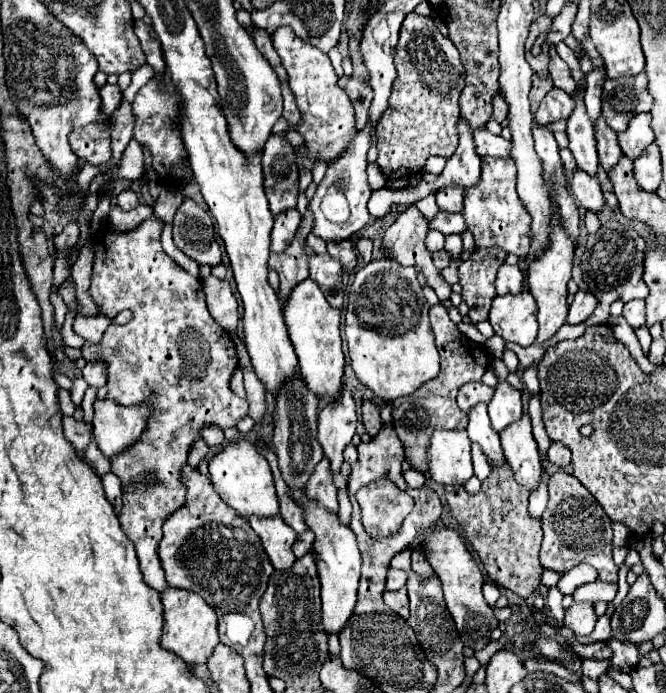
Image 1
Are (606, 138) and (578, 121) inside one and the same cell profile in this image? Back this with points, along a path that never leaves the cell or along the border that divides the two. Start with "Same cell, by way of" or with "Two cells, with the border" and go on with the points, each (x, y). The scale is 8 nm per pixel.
Two cells, with the border (594, 123), (595, 140), (597, 141), (596, 147), (600, 165)

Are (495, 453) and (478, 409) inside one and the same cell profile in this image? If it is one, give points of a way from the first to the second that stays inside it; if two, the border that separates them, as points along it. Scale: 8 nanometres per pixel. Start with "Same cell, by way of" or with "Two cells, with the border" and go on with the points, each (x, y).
Same cell, by way of (485, 442)

